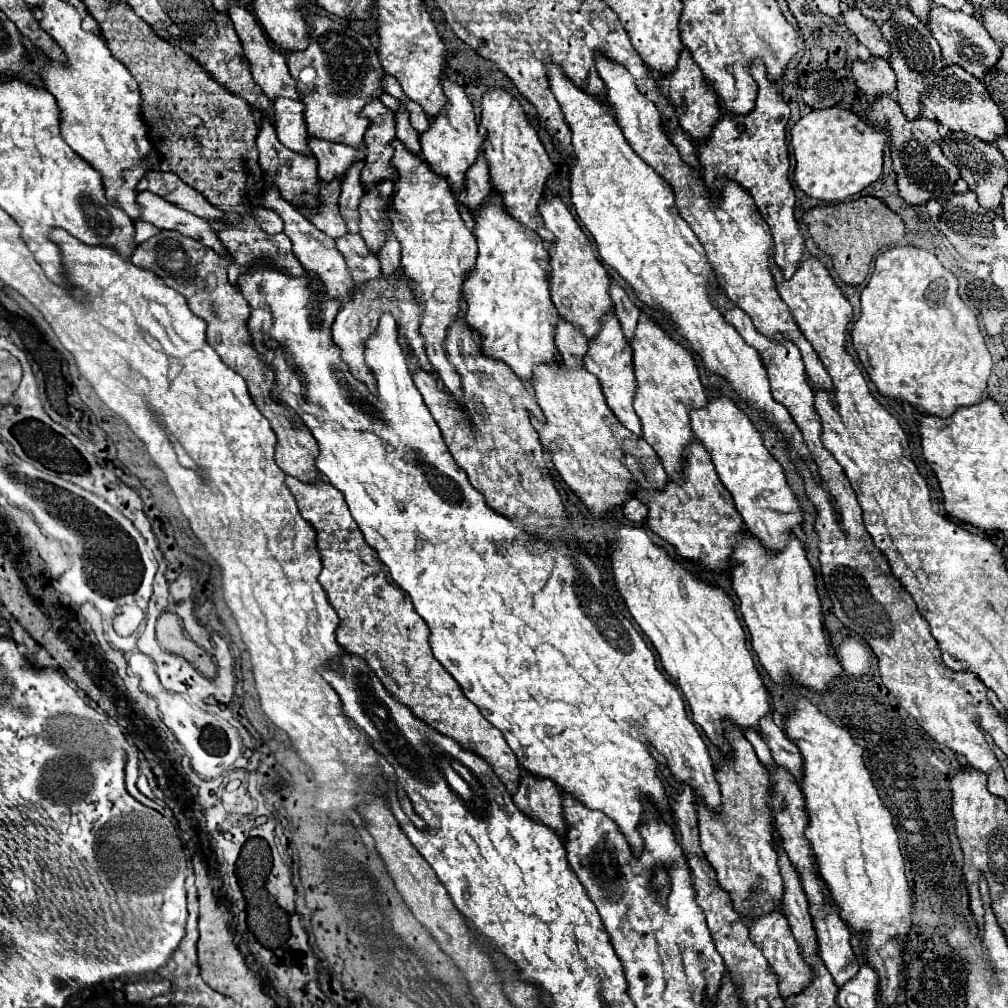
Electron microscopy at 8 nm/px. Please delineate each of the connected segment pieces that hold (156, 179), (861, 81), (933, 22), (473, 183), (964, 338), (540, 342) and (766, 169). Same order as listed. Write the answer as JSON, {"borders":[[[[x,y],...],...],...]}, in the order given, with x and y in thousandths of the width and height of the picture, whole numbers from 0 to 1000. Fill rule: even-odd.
{"borders":[[[[150,170],[142,180],[138,182],[138,189],[150,189],[164,199],[199,215],[205,219],[225,219],[223,211],[213,207],[197,189],[189,188],[186,182],[182,182],[178,176],[172,172],[160,172],[160,170]]],[[[866,57],[862,61],[850,59],[846,63],[846,78],[862,98],[872,92],[888,94],[888,74],[882,61],[876,57]]],[[[926,5],[922,11],[920,27],[934,47],[936,61],[939,64],[947,63],[947,64],[955,66],[959,72],[967,74],[969,78],[973,78],[975,72],[979,72],[979,68],[983,68],[983,64],[987,64],[987,59],[993,53],[993,47],[987,45],[987,41],[979,33],[979,29],[975,27],[975,23],[971,19],[967,19],[965,15],[959,15],[955,11],[941,11],[934,5]]],[[[475,154],[475,160],[471,160],[471,164],[463,170],[463,189],[461,189],[461,197],[459,203],[465,209],[473,209],[481,197],[485,195],[485,191],[489,189],[487,182],[485,182],[485,168],[483,168],[483,160],[481,154]]],[[[886,245],[886,247],[880,247],[878,251],[874,251],[870,255],[866,273],[864,273],[860,285],[854,291],[854,314],[848,318],[844,334],[846,334],[846,344],[848,344],[850,352],[852,352],[852,358],[856,360],[856,364],[862,370],[862,376],[868,380],[870,388],[876,394],[884,394],[884,396],[902,400],[908,408],[912,408],[916,412],[930,412],[930,414],[943,414],[951,404],[961,404],[961,402],[967,402],[967,398],[975,396],[975,390],[977,390],[977,384],[979,384],[979,376],[981,376],[985,358],[983,358],[981,346],[977,344],[977,336],[975,336],[975,332],[971,328],[971,318],[969,318],[967,311],[949,293],[949,275],[943,269],[939,269],[930,259],[930,255],[926,251],[922,251],[918,247],[910,247],[910,245]]],[[[487,191],[487,199],[469,211],[471,215],[471,229],[473,229],[473,263],[469,271],[461,277],[459,295],[463,299],[461,316],[465,324],[477,334],[477,350],[487,356],[495,356],[507,364],[507,368],[517,376],[529,380],[529,362],[535,360],[549,360],[553,356],[551,344],[551,324],[555,318],[553,307],[545,295],[545,249],[543,243],[537,239],[533,231],[527,231],[523,225],[513,221],[503,213],[497,203],[495,191]]],[[[747,61],[745,74],[753,84],[751,106],[743,114],[715,114],[705,134],[693,142],[691,156],[697,164],[697,180],[705,191],[713,193],[721,180],[733,182],[749,199],[755,215],[761,219],[769,239],[769,259],[779,277],[785,277],[795,263],[799,235],[787,213],[789,189],[783,182],[783,150],[779,142],[779,126],[783,120],[783,104],[777,100],[769,82],[761,78],[759,64]]]]}

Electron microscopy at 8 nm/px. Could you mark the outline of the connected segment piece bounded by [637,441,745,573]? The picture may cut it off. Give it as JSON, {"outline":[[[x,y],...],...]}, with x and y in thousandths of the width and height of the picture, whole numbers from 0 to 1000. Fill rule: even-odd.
{"outline":[[[688,438],[680,445],[680,479],[662,479],[658,487],[634,487],[632,495],[642,501],[644,525],[670,543],[670,549],[682,557],[697,561],[699,564],[713,568],[725,564],[727,541],[737,533],[737,517],[727,503],[727,495],[717,483],[707,465],[707,457],[693,438]]]}

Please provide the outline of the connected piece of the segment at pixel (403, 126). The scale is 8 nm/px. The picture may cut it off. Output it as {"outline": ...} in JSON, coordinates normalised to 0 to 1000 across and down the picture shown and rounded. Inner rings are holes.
{"outline":[[[398,104],[396,110],[392,112],[392,120],[394,120],[394,138],[402,144],[404,150],[412,152],[414,156],[418,156],[418,144],[416,144],[416,134],[414,130],[408,126],[406,122],[406,112],[404,108]]]}

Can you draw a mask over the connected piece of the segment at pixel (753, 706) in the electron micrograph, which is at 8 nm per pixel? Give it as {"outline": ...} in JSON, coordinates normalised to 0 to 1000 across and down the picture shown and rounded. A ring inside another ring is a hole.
{"outline":[[[616,521],[612,523],[610,529],[612,529],[612,539],[608,541],[606,559],[608,559],[612,584],[618,590],[626,612],[632,616],[632,620],[638,624],[638,628],[644,632],[644,636],[652,644],[656,660],[662,666],[662,670],[678,686],[686,701],[688,715],[695,719],[703,735],[709,741],[713,741],[715,747],[723,747],[725,739],[719,733],[719,723],[717,723],[719,715],[725,715],[735,725],[747,723],[753,727],[753,713],[765,709],[763,688],[741,644],[739,626],[727,606],[727,596],[713,582],[693,576],[676,559],[668,557],[656,543],[652,543],[644,535],[644,531],[636,523]]]}

